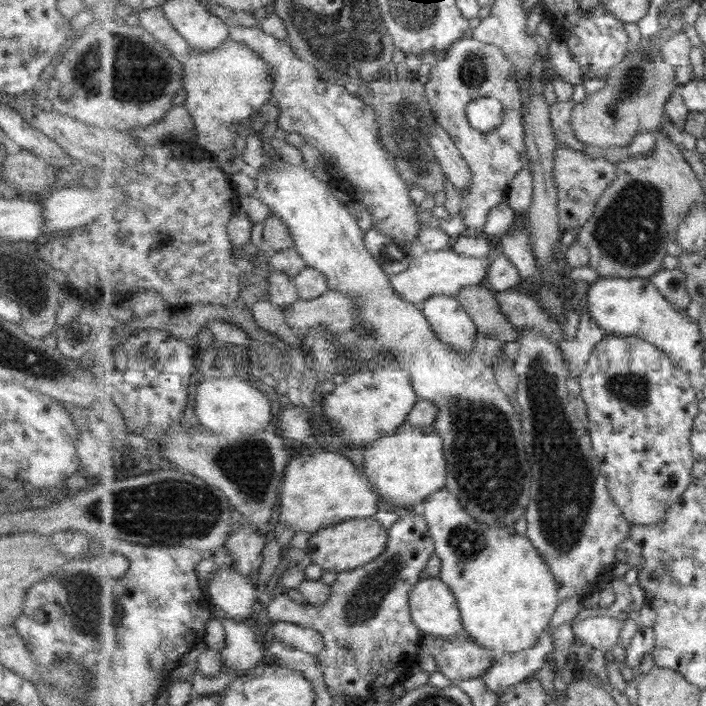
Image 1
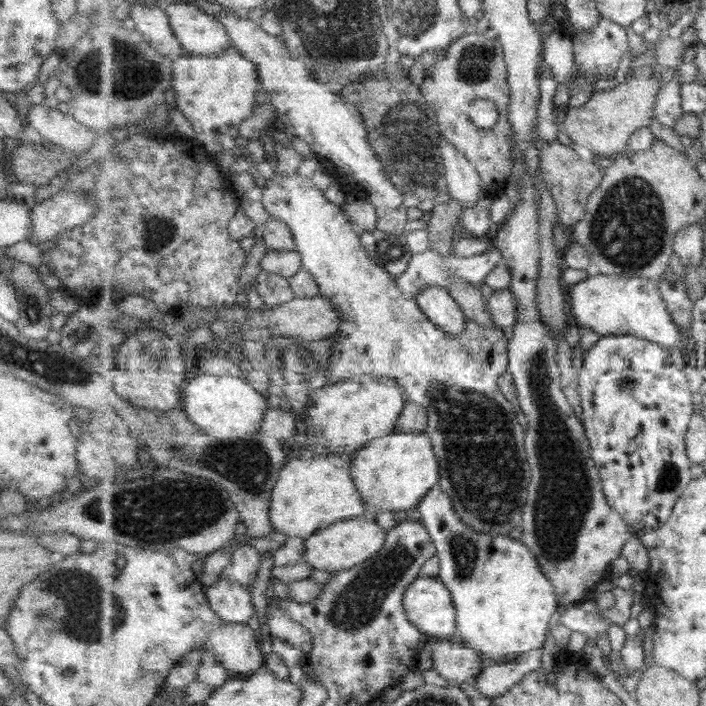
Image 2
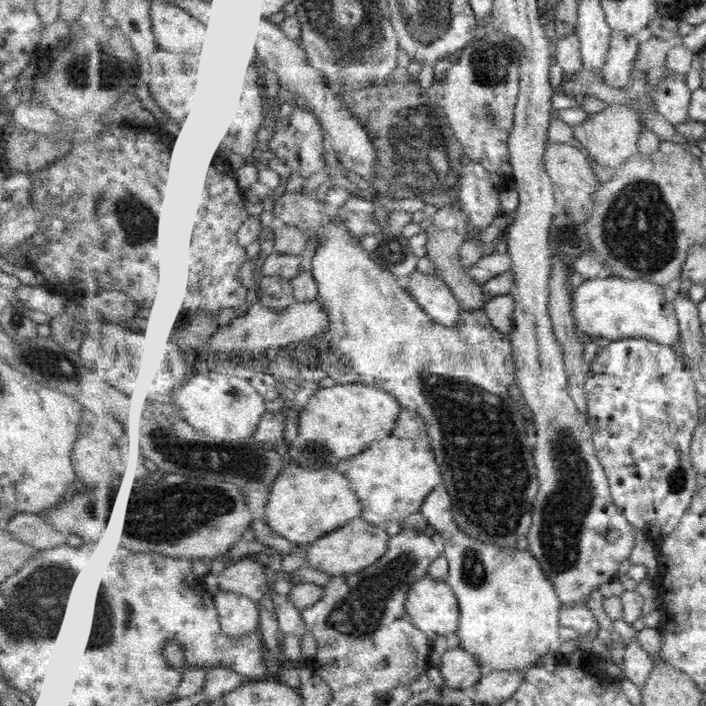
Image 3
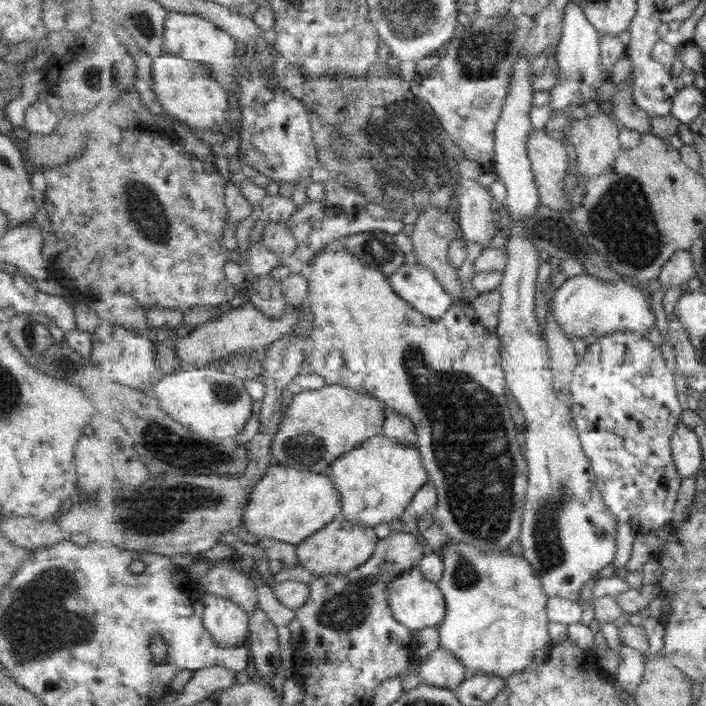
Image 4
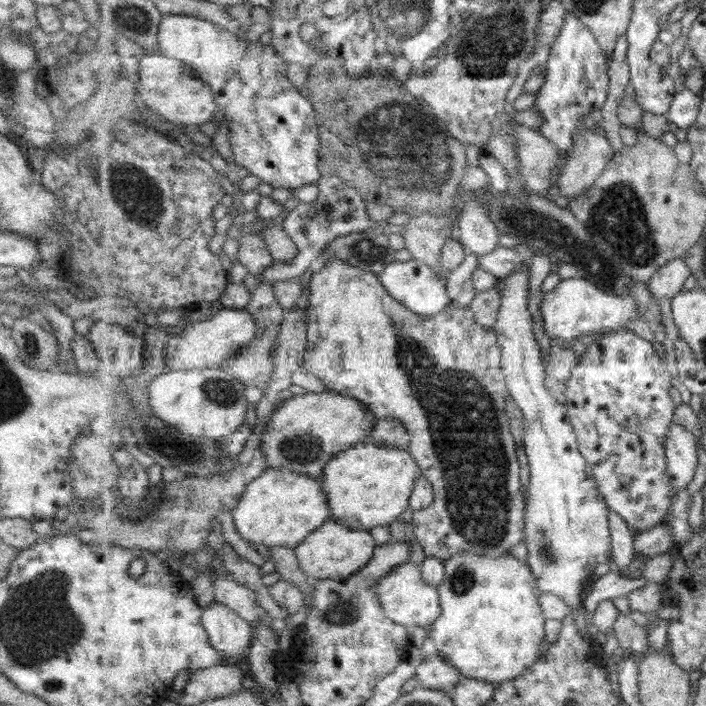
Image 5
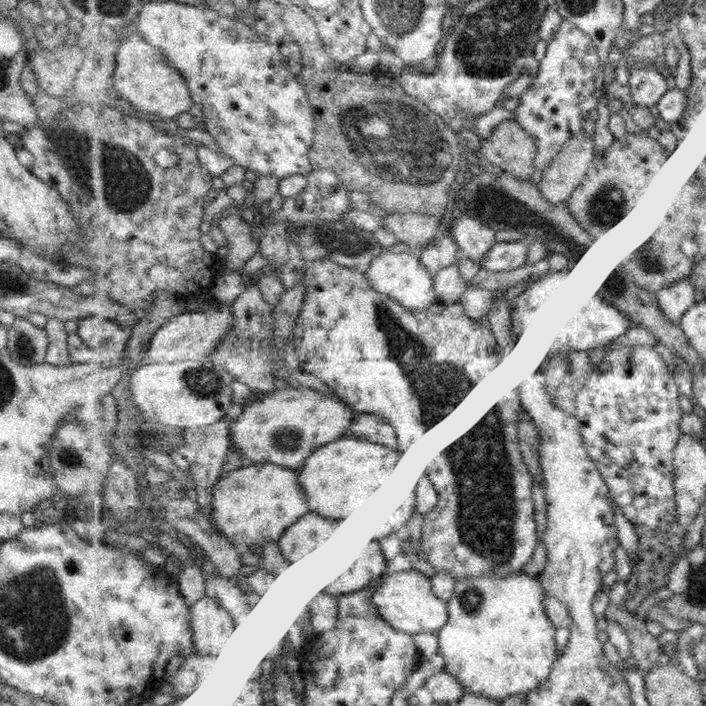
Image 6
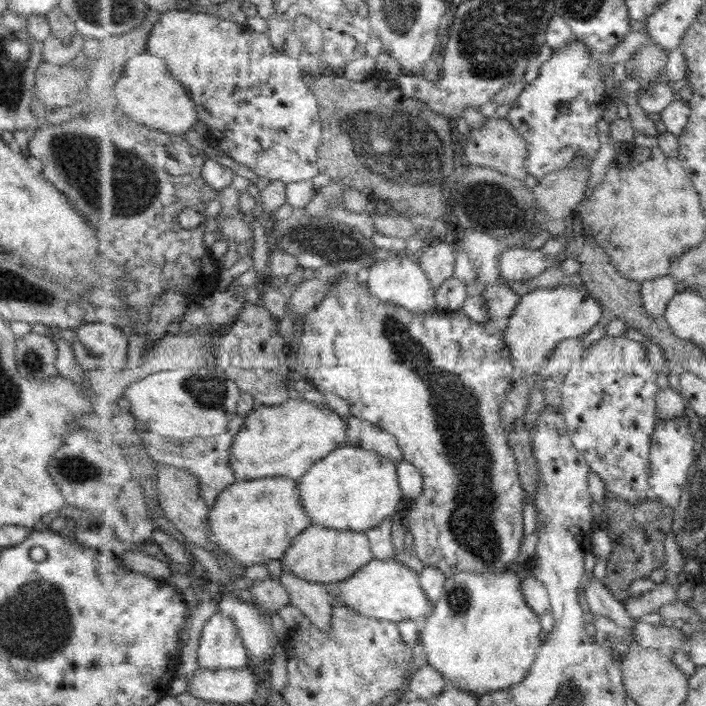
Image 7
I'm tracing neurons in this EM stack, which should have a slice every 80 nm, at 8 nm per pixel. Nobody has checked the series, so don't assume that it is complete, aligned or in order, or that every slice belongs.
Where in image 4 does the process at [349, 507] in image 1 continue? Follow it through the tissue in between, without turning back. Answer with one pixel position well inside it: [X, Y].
[291, 505]

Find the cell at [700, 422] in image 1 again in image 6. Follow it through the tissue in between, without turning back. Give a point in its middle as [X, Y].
[694, 471]

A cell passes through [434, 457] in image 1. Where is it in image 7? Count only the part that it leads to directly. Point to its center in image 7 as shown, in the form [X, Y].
[353, 489]

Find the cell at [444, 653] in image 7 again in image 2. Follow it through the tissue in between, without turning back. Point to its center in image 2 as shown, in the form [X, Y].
[504, 603]

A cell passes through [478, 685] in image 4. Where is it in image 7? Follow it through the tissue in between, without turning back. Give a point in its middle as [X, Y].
[453, 705]

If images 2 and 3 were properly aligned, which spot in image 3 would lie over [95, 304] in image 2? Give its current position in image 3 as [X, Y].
[80, 299]

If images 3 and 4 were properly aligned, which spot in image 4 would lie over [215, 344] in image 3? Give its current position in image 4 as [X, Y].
[208, 342]

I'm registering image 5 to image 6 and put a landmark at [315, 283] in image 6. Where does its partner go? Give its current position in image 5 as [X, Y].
[324, 291]

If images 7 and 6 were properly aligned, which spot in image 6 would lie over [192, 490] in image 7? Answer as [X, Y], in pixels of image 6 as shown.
[180, 479]

